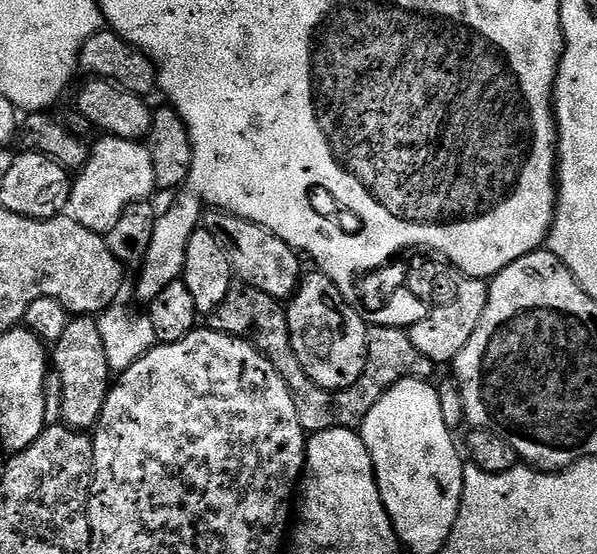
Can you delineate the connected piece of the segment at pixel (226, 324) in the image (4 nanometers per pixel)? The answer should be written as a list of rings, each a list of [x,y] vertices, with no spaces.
[[[235,281],[231,285],[231,289],[227,289],[227,297],[223,297],[223,305],[216,307],[208,316],[209,323],[207,323],[207,327],[210,331],[222,331],[225,335],[234,335],[237,339],[246,339],[258,351],[264,353],[271,361],[271,365],[275,365],[279,377],[283,377],[283,381],[289,386],[289,392],[295,401],[297,416],[307,433],[322,431],[323,429],[359,429],[363,425],[367,413],[371,413],[371,409],[375,409],[375,401],[379,401],[379,397],[383,393],[387,393],[387,389],[391,389],[404,379],[429,381],[434,378],[432,375],[435,371],[435,364],[427,357],[423,357],[423,353],[419,353],[419,349],[415,349],[415,345],[411,345],[408,330],[399,327],[373,327],[369,356],[359,381],[355,381],[355,385],[351,385],[342,391],[323,389],[319,385],[315,385],[311,381],[311,377],[307,377],[307,373],[303,373],[303,365],[299,365],[299,357],[295,357],[295,349],[291,345],[289,322],[285,313],[286,308],[278,300],[272,299],[267,293],[263,293],[263,289],[255,289],[255,285]]]

